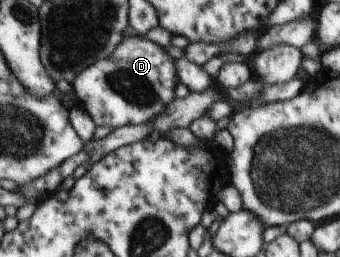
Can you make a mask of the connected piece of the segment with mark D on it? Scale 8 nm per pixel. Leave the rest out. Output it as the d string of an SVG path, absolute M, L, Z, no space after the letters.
M124 36L122 42L109 57L98 59L94 64L81 70L71 86L77 104L80 104L91 116L95 126L112 126L117 129L126 124L144 124L152 121L175 99L174 90L178 83L179 78L173 58L163 47L140 36Z

